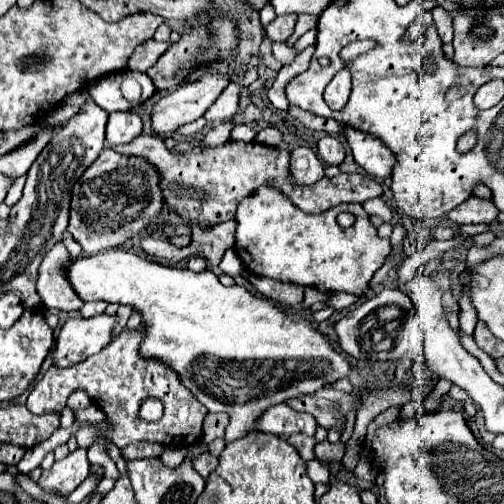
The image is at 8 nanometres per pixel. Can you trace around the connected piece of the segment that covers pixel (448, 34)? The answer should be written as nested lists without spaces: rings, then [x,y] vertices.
[[[434,7],[432,15],[434,15],[434,23],[438,27],[440,39],[444,43],[452,43],[452,13],[444,11],[442,7]]]

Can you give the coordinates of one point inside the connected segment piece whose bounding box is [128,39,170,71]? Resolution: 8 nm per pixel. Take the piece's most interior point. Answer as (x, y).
(145, 55)

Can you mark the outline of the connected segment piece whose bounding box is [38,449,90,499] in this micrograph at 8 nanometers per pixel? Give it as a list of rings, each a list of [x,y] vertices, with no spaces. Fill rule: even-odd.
[[[76,449],[66,459],[56,461],[52,469],[44,471],[38,479],[38,485],[44,491],[50,491],[54,495],[62,495],[64,499],[88,477],[90,461],[86,457],[86,449]]]

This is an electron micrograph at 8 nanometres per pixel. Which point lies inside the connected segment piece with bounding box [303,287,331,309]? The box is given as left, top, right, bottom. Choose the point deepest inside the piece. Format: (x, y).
(311, 296)

